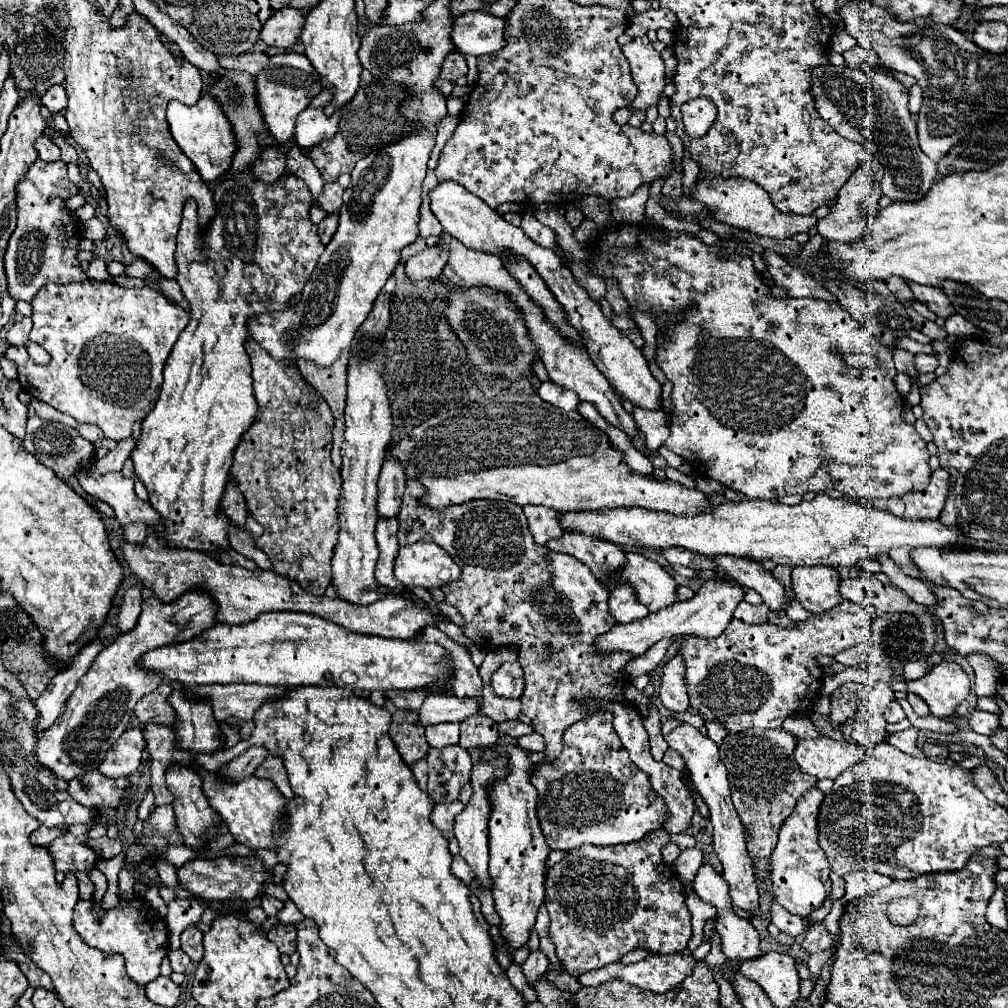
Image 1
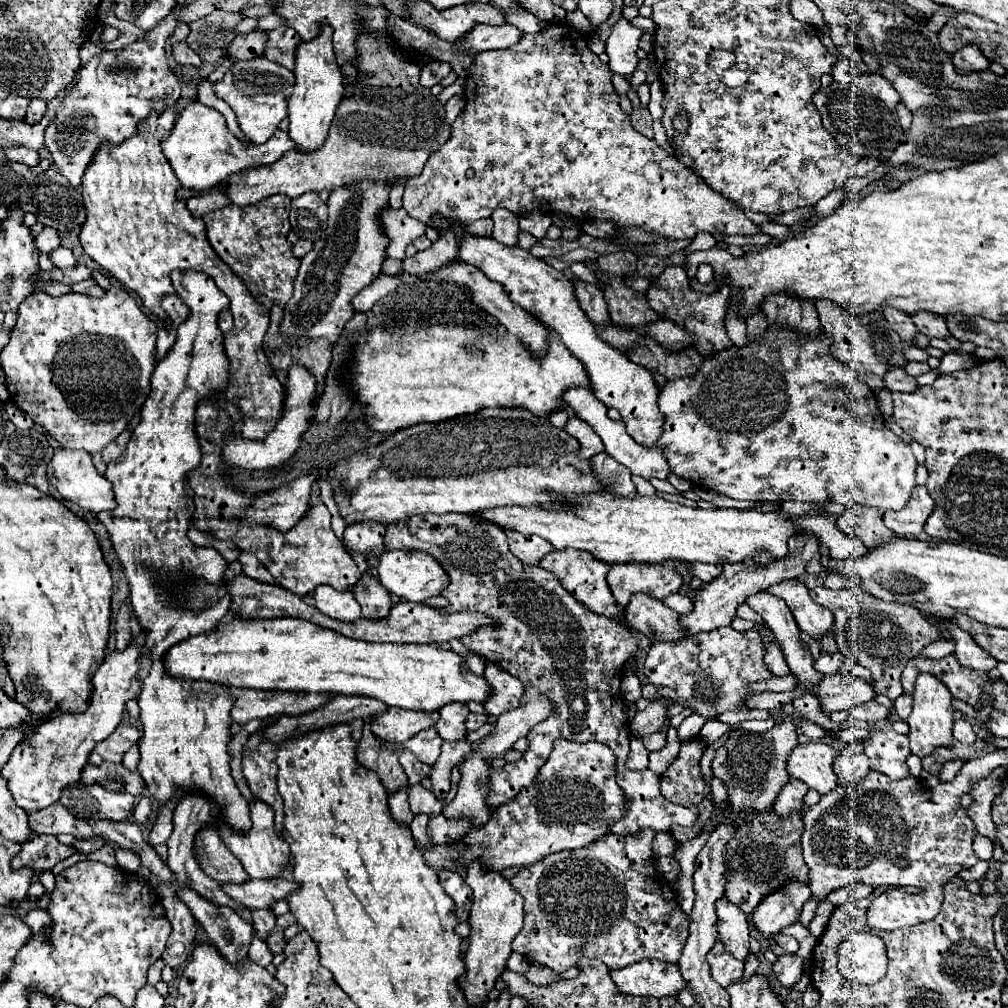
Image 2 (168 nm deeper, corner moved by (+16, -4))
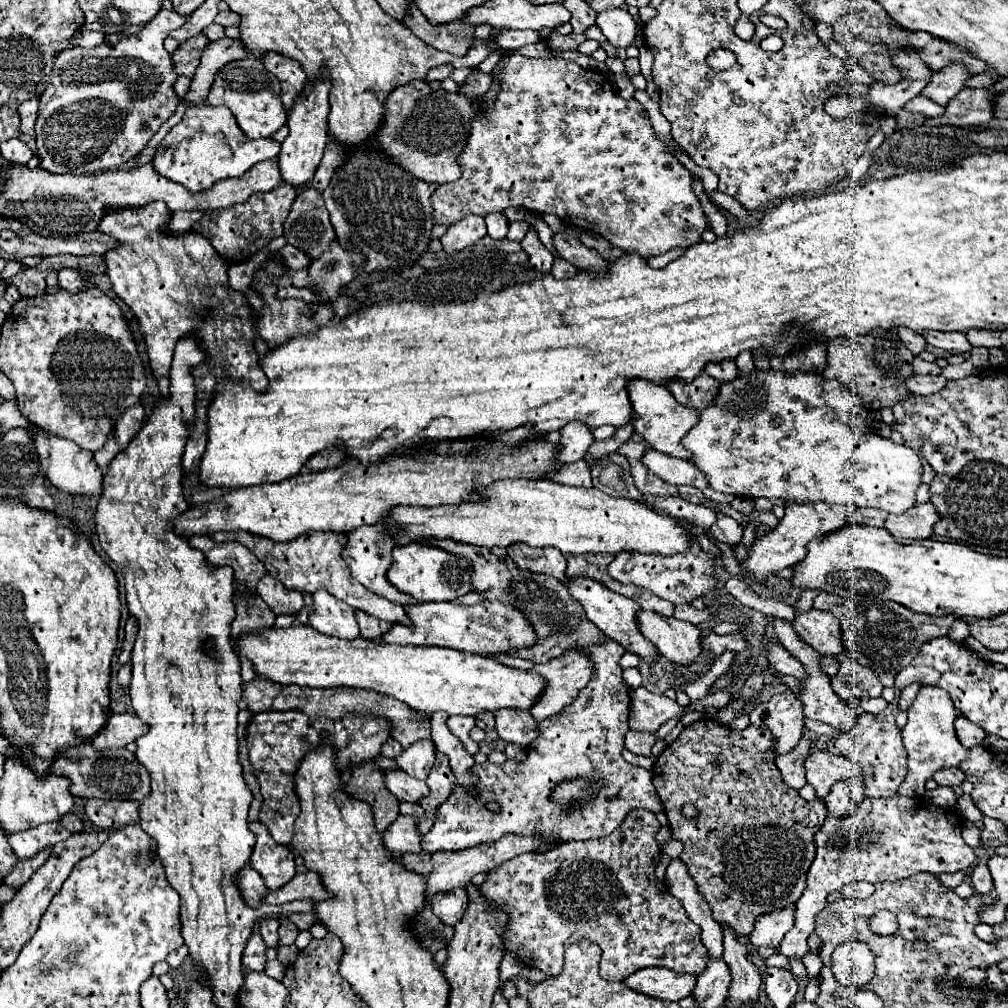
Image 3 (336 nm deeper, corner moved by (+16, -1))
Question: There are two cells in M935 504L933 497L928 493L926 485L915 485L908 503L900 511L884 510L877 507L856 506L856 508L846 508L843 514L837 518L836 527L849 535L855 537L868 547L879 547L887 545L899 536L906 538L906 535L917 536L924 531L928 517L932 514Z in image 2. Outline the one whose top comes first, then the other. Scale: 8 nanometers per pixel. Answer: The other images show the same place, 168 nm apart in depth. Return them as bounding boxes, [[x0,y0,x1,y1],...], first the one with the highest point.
[[884,485,935,538],[836,506,897,548]]

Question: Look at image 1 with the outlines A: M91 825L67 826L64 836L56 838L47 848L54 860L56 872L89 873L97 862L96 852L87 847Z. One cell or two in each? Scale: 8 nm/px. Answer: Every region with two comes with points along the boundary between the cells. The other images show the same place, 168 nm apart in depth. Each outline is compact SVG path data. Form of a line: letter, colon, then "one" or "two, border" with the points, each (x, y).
A: one

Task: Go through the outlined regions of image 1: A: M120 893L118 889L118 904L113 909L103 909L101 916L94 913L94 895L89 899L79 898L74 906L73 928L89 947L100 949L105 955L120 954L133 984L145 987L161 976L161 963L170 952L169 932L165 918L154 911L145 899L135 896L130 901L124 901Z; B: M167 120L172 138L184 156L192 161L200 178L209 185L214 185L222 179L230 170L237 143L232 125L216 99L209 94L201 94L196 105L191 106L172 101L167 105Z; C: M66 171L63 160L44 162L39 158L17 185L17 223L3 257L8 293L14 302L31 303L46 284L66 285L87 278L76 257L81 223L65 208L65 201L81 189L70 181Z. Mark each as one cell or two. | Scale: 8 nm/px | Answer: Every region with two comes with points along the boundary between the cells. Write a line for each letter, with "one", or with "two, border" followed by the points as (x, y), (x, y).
A: one
B: one
C: one

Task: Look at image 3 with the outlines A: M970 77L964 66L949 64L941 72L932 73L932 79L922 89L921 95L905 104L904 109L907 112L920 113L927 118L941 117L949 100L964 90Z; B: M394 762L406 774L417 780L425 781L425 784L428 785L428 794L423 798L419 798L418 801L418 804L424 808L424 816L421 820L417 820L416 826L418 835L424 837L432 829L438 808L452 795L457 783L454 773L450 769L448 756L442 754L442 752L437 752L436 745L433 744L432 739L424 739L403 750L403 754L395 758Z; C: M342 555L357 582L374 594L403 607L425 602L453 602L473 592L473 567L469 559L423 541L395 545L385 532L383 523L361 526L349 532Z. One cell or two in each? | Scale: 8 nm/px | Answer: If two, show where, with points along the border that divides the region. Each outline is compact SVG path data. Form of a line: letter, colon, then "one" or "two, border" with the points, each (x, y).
A: two, border (921, 95), (933, 101), (944, 107)
B: two, border (436, 751), (431, 766), (426, 780)
C: two, border (395, 545), (391, 549), (391, 564), (386, 577), (401, 592), (407, 593), (418, 603)

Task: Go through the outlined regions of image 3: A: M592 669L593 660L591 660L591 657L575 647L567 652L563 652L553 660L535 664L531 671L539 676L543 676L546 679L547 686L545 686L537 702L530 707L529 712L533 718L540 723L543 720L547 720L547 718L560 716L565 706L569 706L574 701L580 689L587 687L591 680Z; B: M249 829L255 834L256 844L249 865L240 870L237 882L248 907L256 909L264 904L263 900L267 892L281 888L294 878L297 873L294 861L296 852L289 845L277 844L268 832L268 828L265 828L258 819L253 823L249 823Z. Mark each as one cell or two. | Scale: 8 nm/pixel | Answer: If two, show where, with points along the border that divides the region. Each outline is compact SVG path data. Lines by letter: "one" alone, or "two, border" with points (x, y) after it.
A: one
B: two, border (249, 864), (260, 877), (269, 890)

